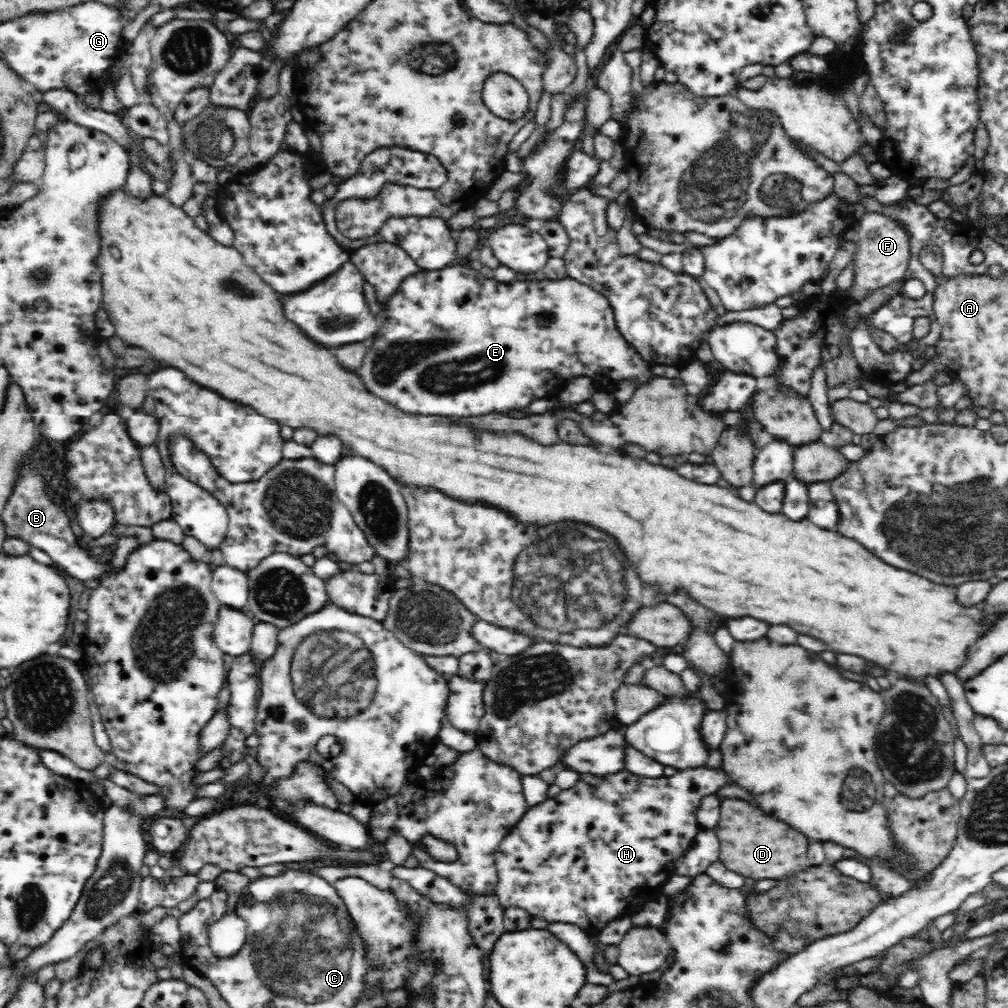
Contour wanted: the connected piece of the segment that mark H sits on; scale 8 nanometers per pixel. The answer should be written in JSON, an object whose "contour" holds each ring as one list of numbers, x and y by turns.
{"contour":[[704,765,681,771,678,770,671,777,662,775,661,777,648,778,632,774,626,770,606,776,580,773,575,787,566,790,561,789,556,794,556,797,547,798,542,804,536,804,532,808,529,807,528,811,522,816,515,827,507,834,504,834,504,838,495,853,495,867,498,874,495,894,498,896,499,903,504,909,512,907,522,908,528,914,532,915,532,918,544,919,548,923,563,922,576,924,582,930,594,934,594,937,598,936,599,932,610,921,630,915,626,910,620,910,620,902,624,902,626,898,630,898,636,888,658,889,664,886,665,880,668,880,668,877,674,874,674,864,686,854,695,836,702,829,697,820,697,811,702,798,708,795,716,795,720,789,732,783,731,778,725,774,722,768,708,768]]}

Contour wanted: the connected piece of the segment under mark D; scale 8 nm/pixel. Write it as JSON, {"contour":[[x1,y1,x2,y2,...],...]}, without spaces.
{"contour":[[730,798,721,799,720,807,720,824,716,826,716,834,720,838,720,862,732,870,738,872,742,876,750,876,754,880,758,878,782,878,786,876,790,870,794,870,794,866,798,864,798,852,802,846,802,856,804,856,804,846,808,844,808,840,804,836,798,834,788,834,784,832,784,828,788,828,788,824,764,816,764,812,760,812,758,808,752,808,748,802,744,800,730,800]]}

